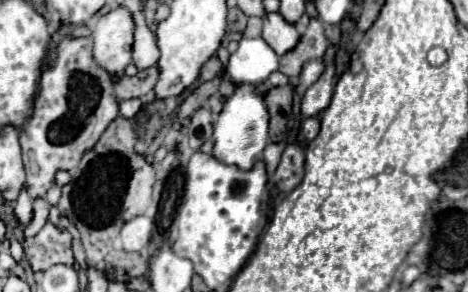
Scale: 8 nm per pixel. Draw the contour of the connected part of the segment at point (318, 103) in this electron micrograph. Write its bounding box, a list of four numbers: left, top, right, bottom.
[301,51,335,117]

